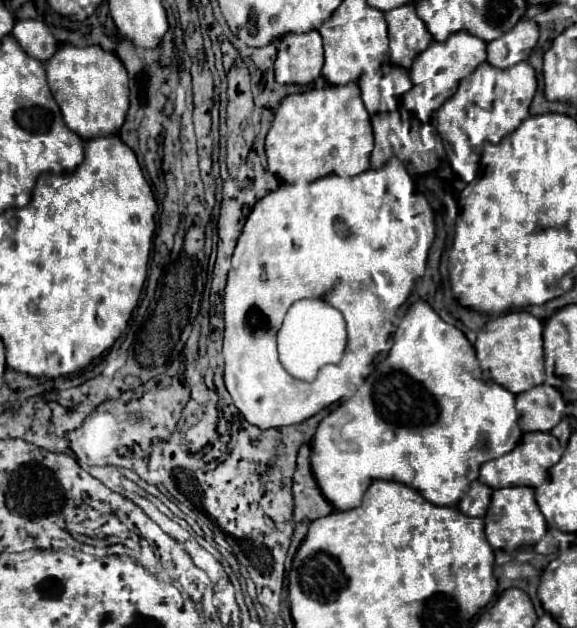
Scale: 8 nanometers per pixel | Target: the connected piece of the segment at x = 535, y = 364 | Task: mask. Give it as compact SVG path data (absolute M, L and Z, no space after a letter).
M514 311L502 317L488 321L474 343L476 355L480 361L480 369L492 381L518 395L540 383L544 383L544 349L542 349L542 321L530 315L528 311Z

